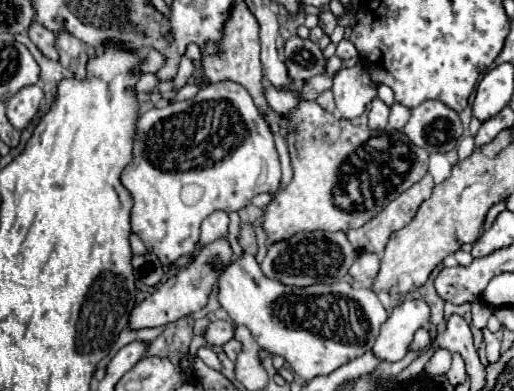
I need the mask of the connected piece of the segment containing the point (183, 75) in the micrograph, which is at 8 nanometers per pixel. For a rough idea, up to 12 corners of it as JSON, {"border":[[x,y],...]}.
{"border":[[184,55],[173,80],[174,89],[181,89],[193,75],[192,61]]}

